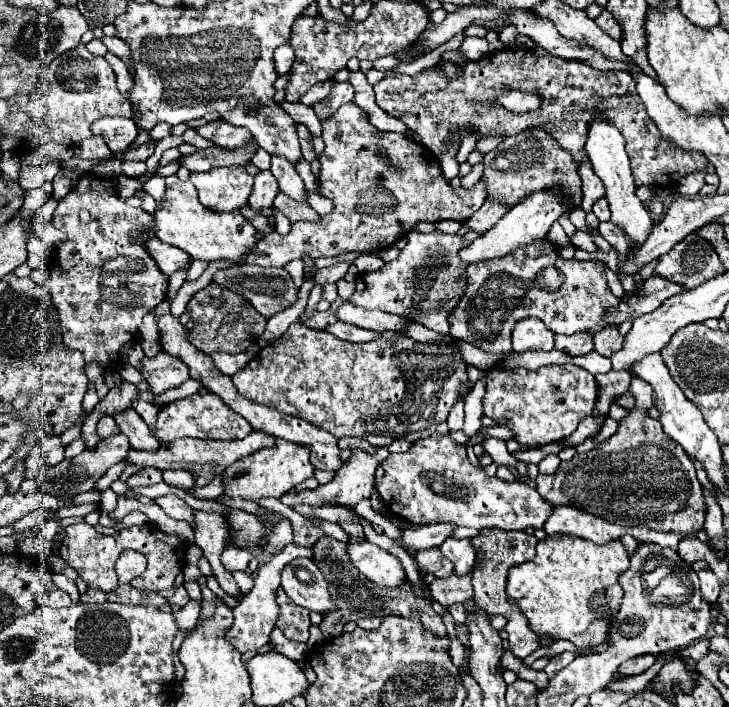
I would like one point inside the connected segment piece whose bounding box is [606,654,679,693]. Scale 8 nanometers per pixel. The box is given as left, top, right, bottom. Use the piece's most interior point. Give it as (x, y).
(635, 683)

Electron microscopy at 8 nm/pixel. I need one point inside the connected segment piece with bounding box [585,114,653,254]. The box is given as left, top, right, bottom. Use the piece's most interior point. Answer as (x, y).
(605, 146)

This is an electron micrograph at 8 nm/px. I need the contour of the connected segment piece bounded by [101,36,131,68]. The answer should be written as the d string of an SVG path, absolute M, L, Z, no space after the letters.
M103 36L101 42L109 48L109 52L113 52L115 56L119 56L129 68L131 68L131 50L127 48L127 44L115 36Z

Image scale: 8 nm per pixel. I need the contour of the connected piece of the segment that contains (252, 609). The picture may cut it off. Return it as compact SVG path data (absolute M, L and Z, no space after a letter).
M287 544L287 548L283 548L281 554L273 556L269 562L265 562L263 566L259 566L257 576L255 576L255 586L253 590L241 600L241 604L237 608L233 608L235 614L235 624L233 628L227 632L227 640L239 650L239 652L247 652L247 650L259 650L261 646L265 646L269 642L269 634L275 628L277 616L279 616L279 606L275 604L275 590L279 588L281 580L281 572L283 568L295 560L295 558L313 558L313 548L309 546L297 546L297 544Z

